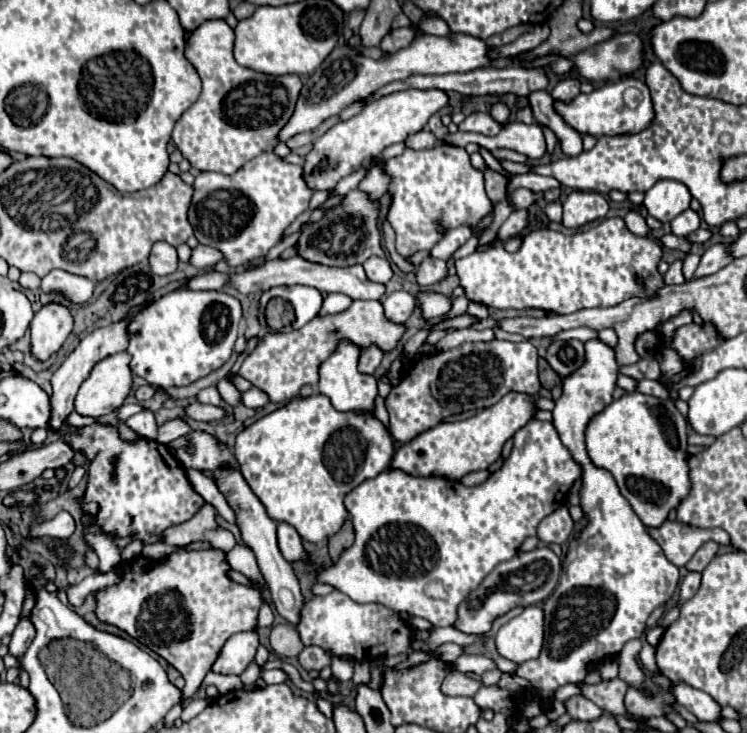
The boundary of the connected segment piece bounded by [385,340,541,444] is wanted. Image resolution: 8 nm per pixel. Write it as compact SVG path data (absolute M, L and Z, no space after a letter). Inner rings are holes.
M529 340L465 342L447 352L415 360L401 384L395 386L385 400L391 436L405 444L447 416L489 408L509 392L537 394L541 388L537 378L537 360L537 348ZM441 396L445 398L445 404Z

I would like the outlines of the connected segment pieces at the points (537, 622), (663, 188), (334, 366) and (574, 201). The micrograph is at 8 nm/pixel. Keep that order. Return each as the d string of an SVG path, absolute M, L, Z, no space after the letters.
M527 606L495 634L497 652L511 662L527 662L539 656L543 646L543 610Z
M659 180L651 190L645 192L645 208L659 222L671 222L675 216L685 212L691 202L691 192L683 182Z
M339 342L339 350L323 362L319 368L319 392L331 400L331 404L339 412L361 412L373 414L375 412L375 398L377 398L377 380L367 374L359 374L357 370L359 348L351 346L351 342Z
M572 191L563 202L563 226L579 228L607 214L609 204L602 194L590 191Z

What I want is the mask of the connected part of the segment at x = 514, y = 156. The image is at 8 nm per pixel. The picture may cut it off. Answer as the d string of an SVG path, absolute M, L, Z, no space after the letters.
M505 148L493 150L493 156L495 158L503 158L503 160L511 160L511 162L519 162L519 164L525 164L527 162L527 156L519 154L519 152L513 152L513 150L505 150Z

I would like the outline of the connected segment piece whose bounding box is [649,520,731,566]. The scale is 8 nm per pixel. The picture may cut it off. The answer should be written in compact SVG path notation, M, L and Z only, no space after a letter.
M667 520L659 530L649 530L649 534L659 542L665 556L675 566L685 566L703 542L715 540L717 544L731 546L729 534L721 528L695 530L695 528L683 526L681 522L671 522L671 520Z

